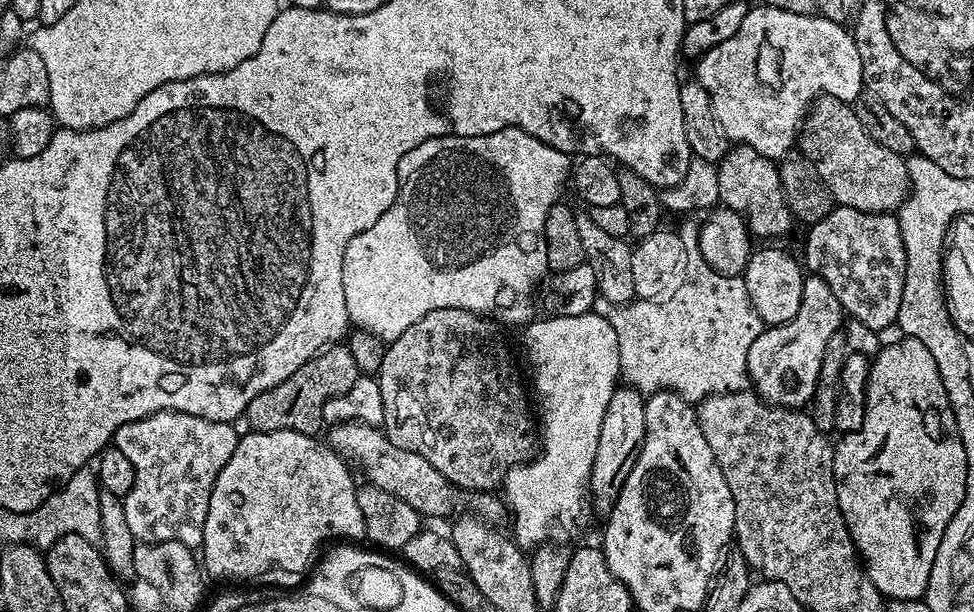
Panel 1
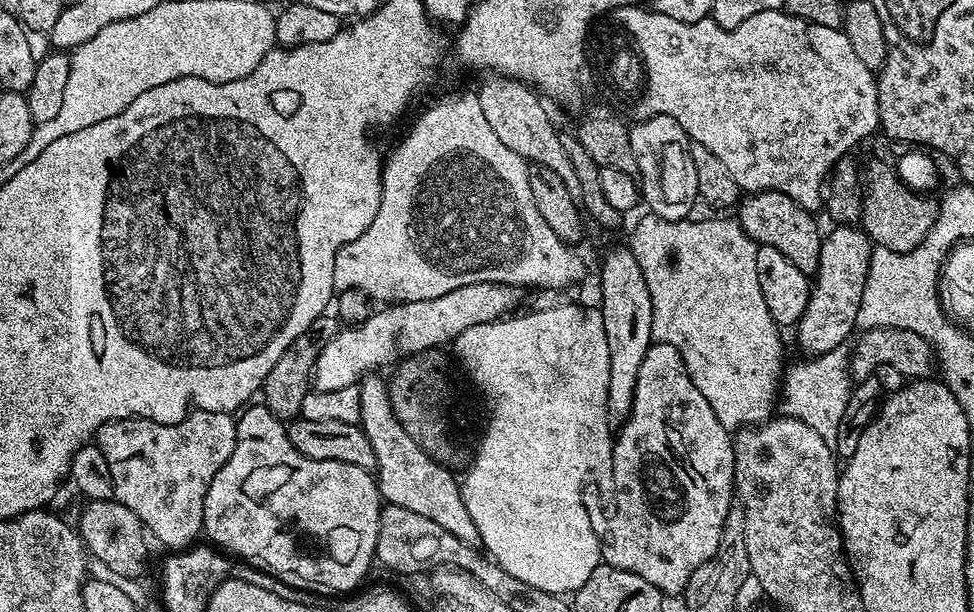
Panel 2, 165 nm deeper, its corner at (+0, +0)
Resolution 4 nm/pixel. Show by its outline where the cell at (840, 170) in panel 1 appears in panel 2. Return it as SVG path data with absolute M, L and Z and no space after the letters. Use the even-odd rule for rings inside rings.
M876 160L862 180L859 223L873 245L889 252L909 252L918 247L934 226L938 204L932 198L906 187L891 163Z

